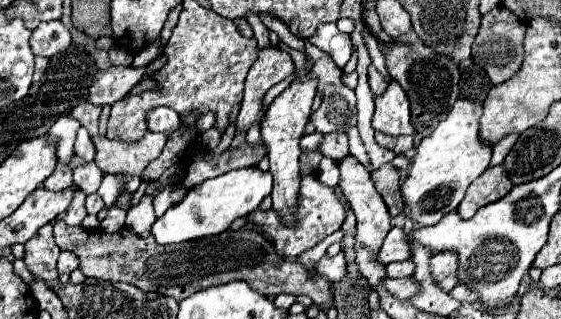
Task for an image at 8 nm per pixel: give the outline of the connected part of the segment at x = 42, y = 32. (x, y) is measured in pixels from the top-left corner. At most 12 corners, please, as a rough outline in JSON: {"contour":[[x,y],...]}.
{"contour":[[59,20],[39,24],[31,36],[33,54],[47,58],[71,44]]}

